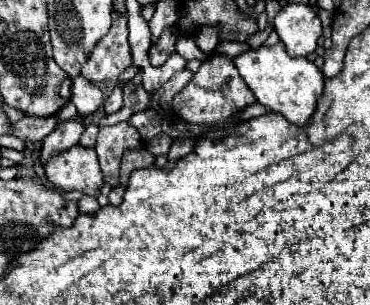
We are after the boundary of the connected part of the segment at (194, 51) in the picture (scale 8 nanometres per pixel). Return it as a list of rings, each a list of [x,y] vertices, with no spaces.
[[[179,38],[177,40],[177,54],[181,54],[185,60],[205,60],[207,56],[197,48],[197,44],[193,42],[193,38]]]

